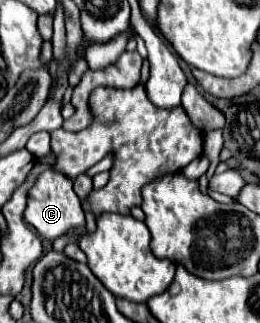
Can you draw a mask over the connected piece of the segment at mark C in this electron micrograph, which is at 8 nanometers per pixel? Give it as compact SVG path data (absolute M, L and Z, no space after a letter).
M53 168L43 170L27 194L27 208L23 218L39 232L39 236L47 240L55 240L63 236L69 228L85 226L85 214L81 208L81 200L73 192L73 180Z

